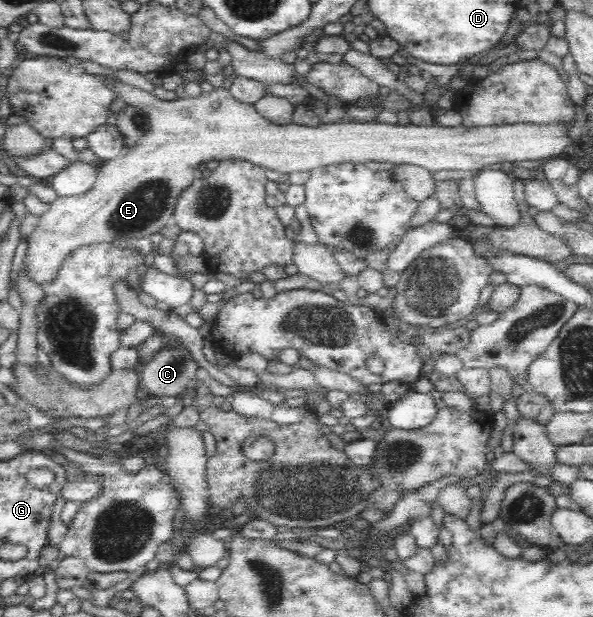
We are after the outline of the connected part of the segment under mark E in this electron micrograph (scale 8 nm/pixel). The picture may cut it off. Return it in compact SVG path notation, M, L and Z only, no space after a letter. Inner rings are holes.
M102 76L101 79L107 81L107 85L115 91L117 97L122 99L124 103L128 105L133 105L144 109L144 111L149 115L150 125L143 135L142 139L136 143L136 147L132 149L127 149L120 157L115 157L111 160L106 160L104 165L98 169L97 178L92 184L92 187L82 195L60 197L58 196L55 201L49 203L46 212L39 216L39 220L35 226L33 232L27 238L27 252L22 262L26 274L30 276L30 280L34 280L36 283L42 285L44 282L49 282L51 279L56 277L58 268L60 264L67 259L67 257L82 245L92 245L98 243L111 243L116 241L116 239L124 239L124 241L130 241L131 239L142 239L149 238L150 235L158 233L160 229L168 227L168 225L176 225L175 217L173 216L174 207L176 207L176 201L180 197L180 193L184 189L190 187L192 181L194 181L196 175L198 174L198 167L200 163L206 163L207 161L222 161L222 160L244 160L257 165L258 167L265 168L266 170L271 170L277 172L279 175L282 173L294 173L296 171L309 171L319 168L320 166L328 165L340 165L341 163L354 163L354 164L365 164L369 161L380 161L380 163L394 163L395 165L400 164L412 164L418 167L423 167L430 171L430 173L436 173L436 171L479 171L482 168L499 166L504 161L508 163L516 163L516 161L542 161L542 159L552 159L558 158L560 153L564 153L568 147L572 144L572 139L568 132L571 127L566 124L566 122L558 122L557 124L504 124L504 125L493 125L484 126L482 128L477 127L464 127L462 124L456 127L444 127L439 124L433 123L431 126L418 126L414 124L406 124L401 126L398 124L388 124L379 122L349 122L343 120L340 122L332 122L329 124L320 124L318 127L308 127L305 125L298 125L290 122L288 125L274 125L272 122L264 119L257 111L253 105L245 104L244 102L238 101L235 97L232 97L230 90L225 88L214 88L212 91L201 93L197 97L181 97L176 98L174 101L160 100L154 96L152 92L144 91L138 89L128 83L124 83L116 78L111 78L108 76Z

